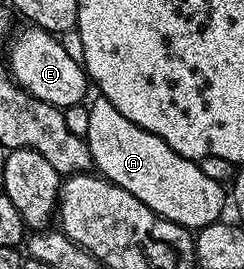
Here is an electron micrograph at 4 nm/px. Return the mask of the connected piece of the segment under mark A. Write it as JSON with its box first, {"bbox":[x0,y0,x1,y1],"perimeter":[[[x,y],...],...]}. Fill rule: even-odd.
{"bbox":[85,95,228,231],"perimeter":[[[101,95],[89,104],[88,131],[85,135],[92,164],[103,177],[126,189],[164,219],[191,231],[219,222],[228,195],[225,186],[213,181],[195,160],[182,157],[160,137],[134,125]]]}

